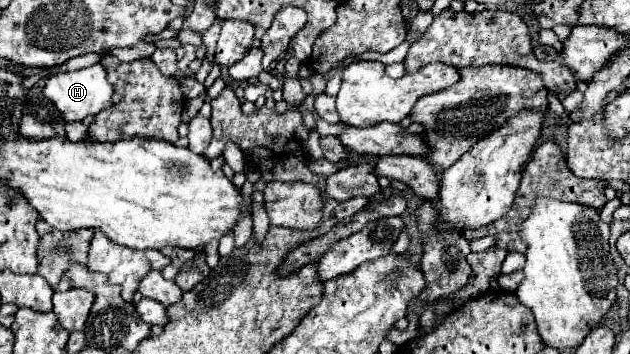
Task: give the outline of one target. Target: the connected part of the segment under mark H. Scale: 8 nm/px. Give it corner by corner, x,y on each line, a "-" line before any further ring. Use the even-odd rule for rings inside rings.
94,64
88,68
80,68
74,72
58,72
46,78
44,84
44,96
48,100
54,102
54,106
62,112
66,122
74,122
74,120
84,120
86,116
96,116
98,112
102,112
104,108
108,108
112,104
112,86
106,80
106,70
102,64

